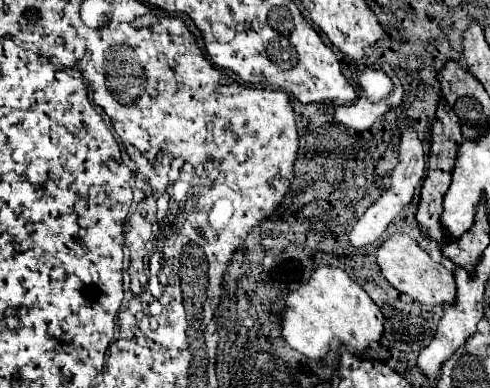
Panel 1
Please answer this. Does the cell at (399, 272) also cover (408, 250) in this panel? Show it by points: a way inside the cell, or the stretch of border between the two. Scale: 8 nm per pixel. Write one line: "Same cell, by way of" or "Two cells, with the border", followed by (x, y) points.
Same cell, by way of (408, 264)

